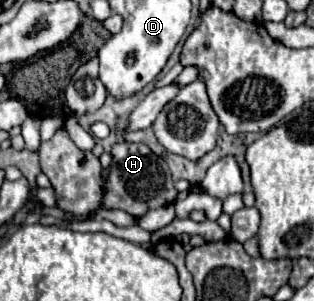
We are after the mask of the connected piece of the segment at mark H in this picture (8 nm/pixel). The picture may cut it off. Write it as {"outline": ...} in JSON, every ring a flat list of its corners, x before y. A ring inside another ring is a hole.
{"outline":[[120,142,112,150,112,164,108,170,108,176,104,180,104,196,102,196,102,208,104,210,114,210,120,208,134,218,140,218,152,208,160,208,166,202,174,202,176,198,176,188,170,176,170,170,166,162,156,156,146,144,134,144,134,142]]}

